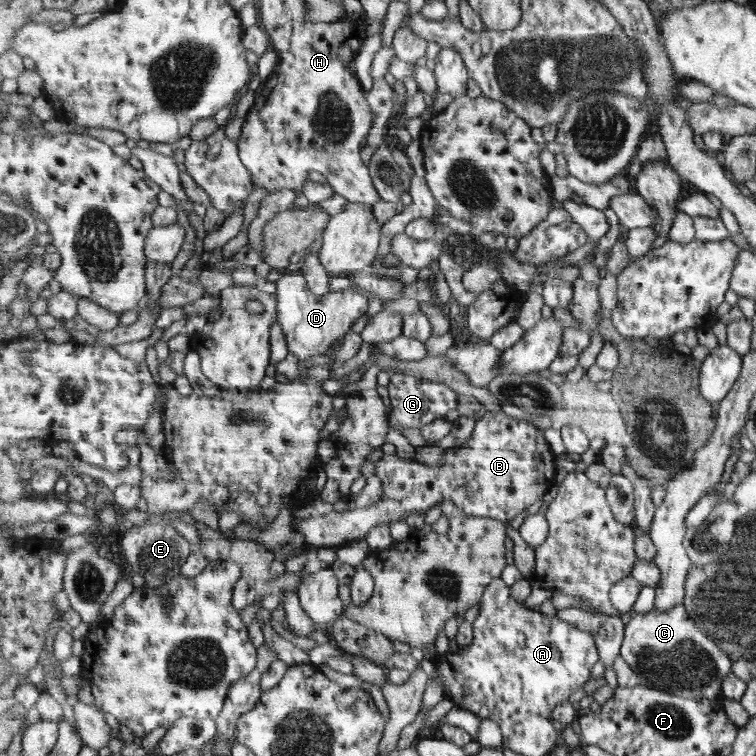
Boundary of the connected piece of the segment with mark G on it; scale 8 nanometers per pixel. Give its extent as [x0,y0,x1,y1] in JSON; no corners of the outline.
[388,372,459,429]

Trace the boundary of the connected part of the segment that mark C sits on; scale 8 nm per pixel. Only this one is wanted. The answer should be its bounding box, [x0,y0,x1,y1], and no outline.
[620,604,734,698]

